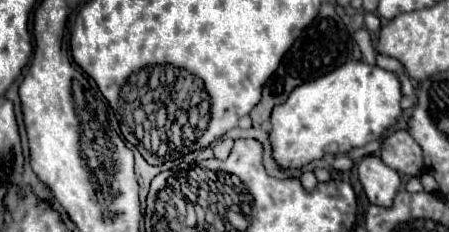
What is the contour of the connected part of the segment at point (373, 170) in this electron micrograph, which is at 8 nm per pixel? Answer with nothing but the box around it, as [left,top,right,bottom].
[357,155,401,207]

